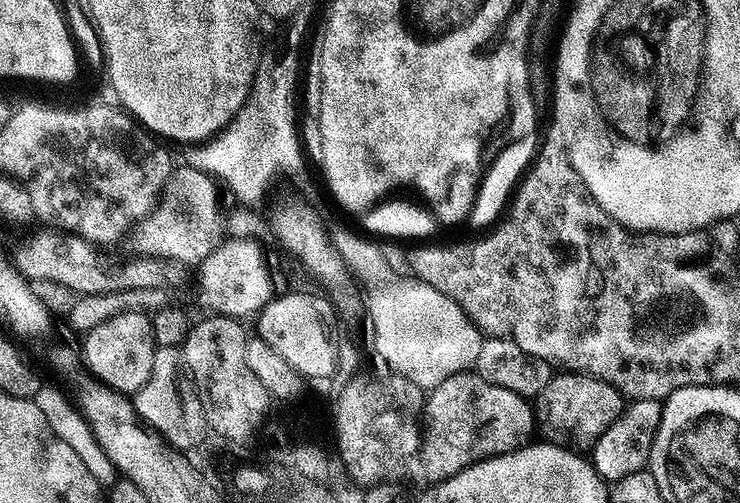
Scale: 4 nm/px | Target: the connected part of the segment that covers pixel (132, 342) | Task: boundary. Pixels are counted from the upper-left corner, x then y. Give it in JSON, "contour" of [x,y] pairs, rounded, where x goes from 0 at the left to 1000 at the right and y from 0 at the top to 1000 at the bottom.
{"contour":[[[193,620],[159,624],[120,660],[112,662],[114,724],[120,748],[155,779],[182,783],[212,738],[211,674],[205,662],[207,638]]]}

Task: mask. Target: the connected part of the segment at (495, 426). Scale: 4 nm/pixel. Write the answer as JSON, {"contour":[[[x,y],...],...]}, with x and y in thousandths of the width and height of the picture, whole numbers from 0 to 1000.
{"contour":[[[634,736],[603,751],[589,773],[581,779],[576,795],[576,827],[584,845],[577,847],[572,861],[572,883],[568,889],[565,920],[573,928],[576,944],[584,958],[607,954],[630,934],[647,915],[658,915],[662,907],[677,907],[681,899],[695,899],[707,889],[716,873],[722,855],[722,819],[709,789],[695,783],[678,767],[666,763],[664,753],[642,748],[643,740]]]}

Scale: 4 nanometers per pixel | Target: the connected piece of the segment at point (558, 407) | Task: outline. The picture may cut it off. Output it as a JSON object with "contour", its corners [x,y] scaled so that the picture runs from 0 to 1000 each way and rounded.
{"contour":[[[777,740],[747,746],[741,773],[732,783],[735,835],[750,881],[774,895],[795,895],[805,873],[832,837],[846,809],[845,789],[827,763]]]}

